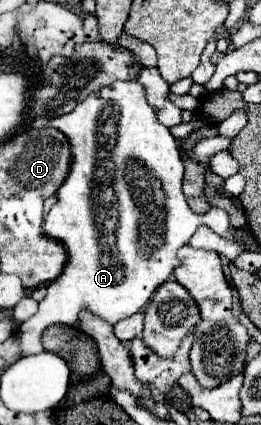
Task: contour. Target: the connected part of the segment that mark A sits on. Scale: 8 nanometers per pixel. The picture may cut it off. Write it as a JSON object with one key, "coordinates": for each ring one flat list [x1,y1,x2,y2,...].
{"coordinates":[[116,81,116,83,108,85,108,87,102,87,100,97,86,97,86,99,84,99,82,103,78,103,70,113,60,115,60,117,52,117,52,119,48,121,48,127,54,127,54,129,62,131,62,133,66,135,66,139,70,141,70,145,72,145,72,147,70,147,70,149,72,149,70,173,68,173,66,181,62,183,62,187,60,187,58,193,56,193,58,203,52,207,52,211,46,215,46,221,44,221,44,233,46,233,48,237,58,239,60,243,64,243,64,247,66,247,66,251,68,251,68,263,66,263,62,275,50,283,48,295,40,301,38,313,32,315,28,321,24,321,22,327,20,327,20,335,22,335,22,353,24,353,24,355,28,355,28,353,38,353,38,339,40,339,40,335,42,335,42,331,44,331,46,327,56,325,56,323,76,327,76,325,78,325,78,313,80,313,82,309,88,309,90,313,94,313,94,315,106,319,106,321,112,323,112,325,118,323,118,321,124,319,124,317,130,317,130,315,138,313,138,311,150,301,150,297,154,295,154,291,156,291,162,283,168,281,168,277,172,275,172,271,176,269,176,265,180,265,180,259,176,257,176,253,178,253,180,247,184,247,184,245,190,241,190,237,194,235,194,231,196,231,200,225,206,225,206,227,210,227,212,231,216,231,218,235,222,235,222,237,226,237,226,239,230,239,230,241,236,241,236,239,232,237,232,233,230,233,232,227,230,227,230,221,228,221,226,211,222,211,222,209,210,209,210,215,198,215,198,213,194,213,194,211,188,207,186,197,184,197,184,193,182,193,184,165,182,165,182,161,180,161,178,145,176,145,176,141,174,141,170,129,164,127,164,125,160,125,160,123,156,123,156,113,154,113,152,107,148,105,148,101,146,101,146,91,144,91,144,87,142,87,140,83,136,83,136,81]]}

